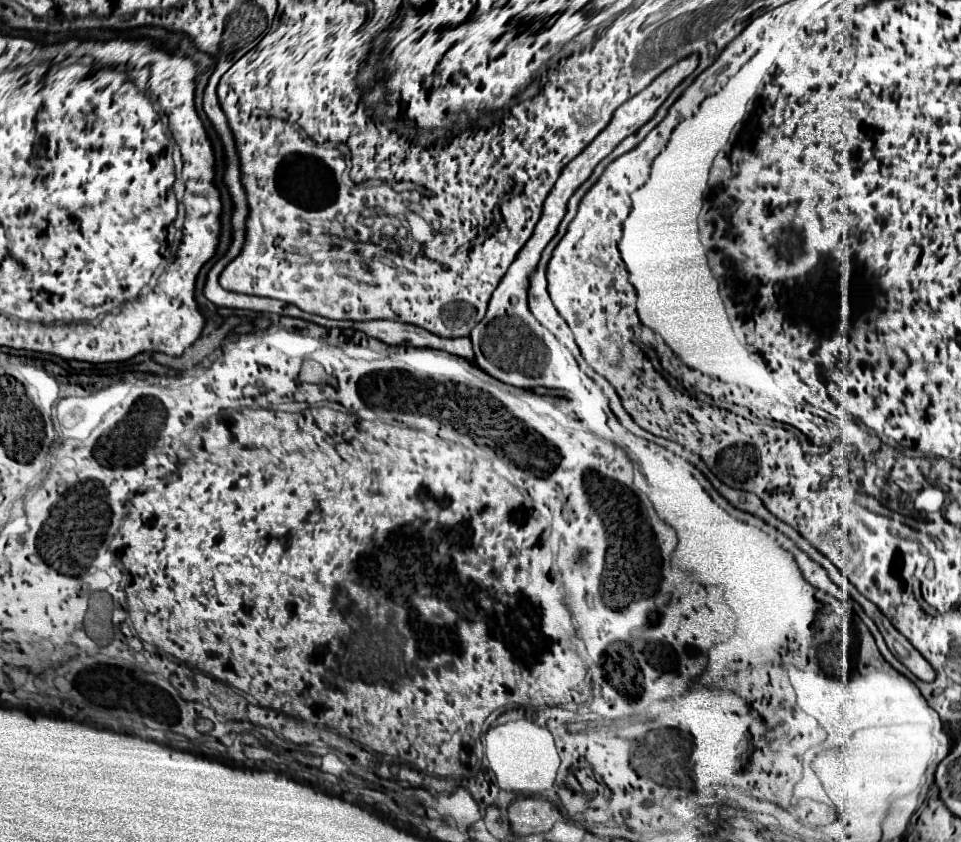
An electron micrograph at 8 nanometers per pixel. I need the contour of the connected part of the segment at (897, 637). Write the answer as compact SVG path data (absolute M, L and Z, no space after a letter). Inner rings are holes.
M838 579L836 583L838 583L844 591L848 591L850 597L852 597L854 601L858 601L858 603L864 607L866 615L878 625L878 629L880 629L880 633L882 633L882 637L884 637L888 649L892 651L892 655L894 655L902 665L906 665L918 679L922 679L922 681L934 681L936 671L932 669L932 665L920 655L920 651L916 651L916 649L908 643L908 639L906 639L902 633L898 633L898 631L894 629L894 625L884 617L884 613L882 613L872 601L868 601L862 593L858 593L852 583L848 583L848 581L844 583L842 579Z

